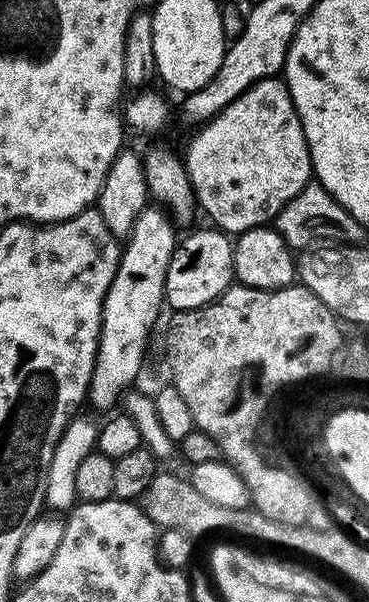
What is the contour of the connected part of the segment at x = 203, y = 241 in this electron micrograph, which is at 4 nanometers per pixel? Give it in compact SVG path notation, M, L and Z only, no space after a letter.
M208 226L209 228L197 228L194 227L192 230L194 232L189 232L180 237L177 249L173 252L173 257L171 258L171 266L167 266L167 282L165 283L165 304L170 307L170 309L182 312L183 310L195 310L196 308L202 308L207 306L213 300L219 299L226 290L229 289L230 284L234 283L235 277L233 275L233 240L230 239L226 233L222 232L220 228L216 226Z

